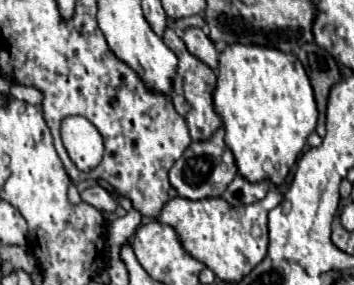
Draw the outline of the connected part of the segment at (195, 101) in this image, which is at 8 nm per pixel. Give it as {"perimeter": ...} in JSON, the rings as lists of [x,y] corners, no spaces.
{"perimeter":[[[167,28],[163,34],[163,42],[177,54],[179,58],[179,66],[177,66],[177,80],[173,84],[173,106],[175,110],[185,118],[187,126],[189,126],[189,134],[193,142],[203,142],[209,140],[215,130],[221,126],[221,118],[215,112],[213,106],[213,90],[215,90],[215,72],[203,64],[201,60],[197,60],[193,54],[189,54],[185,42],[171,30]]]}

